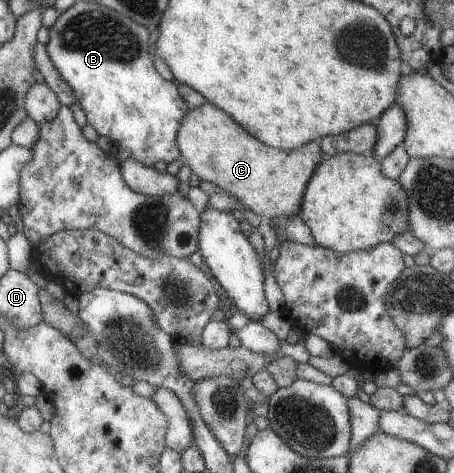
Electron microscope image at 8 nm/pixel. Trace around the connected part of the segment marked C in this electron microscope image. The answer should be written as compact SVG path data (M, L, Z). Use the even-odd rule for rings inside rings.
M211 102L190 107L180 122L175 135L175 144L181 153L181 159L198 179L211 181L230 196L234 196L244 207L252 210L261 218L271 219L278 215L288 215L290 218L299 212L302 194L306 184L313 174L314 168L323 160L322 150L314 141L306 142L300 149L282 151L254 139L243 127L240 127L227 113L218 109Z

